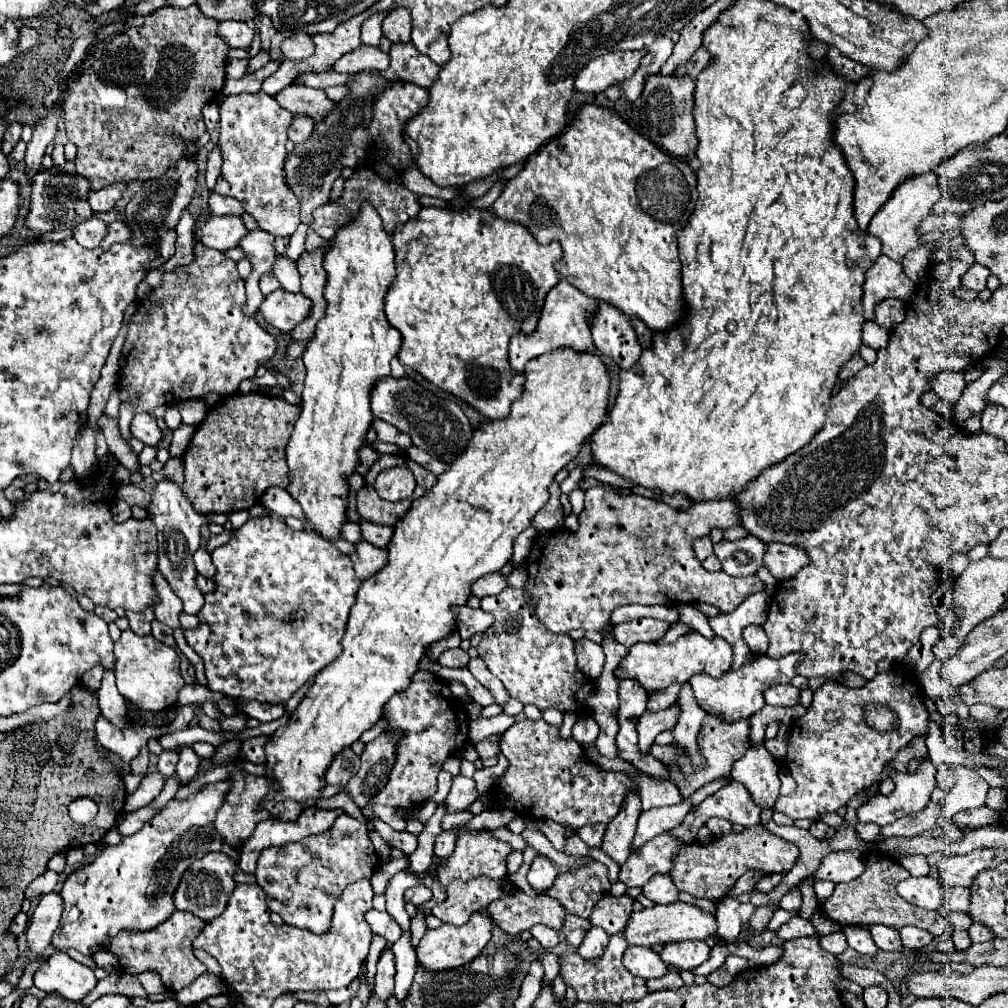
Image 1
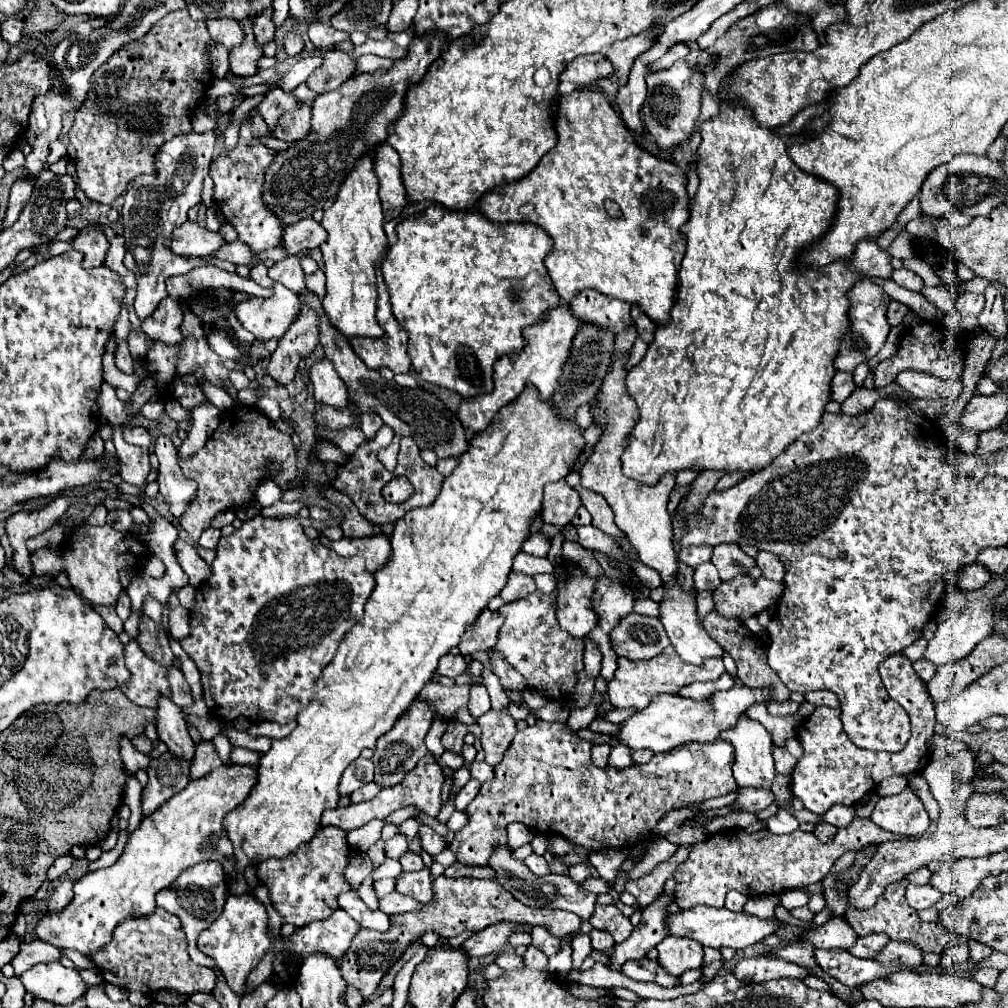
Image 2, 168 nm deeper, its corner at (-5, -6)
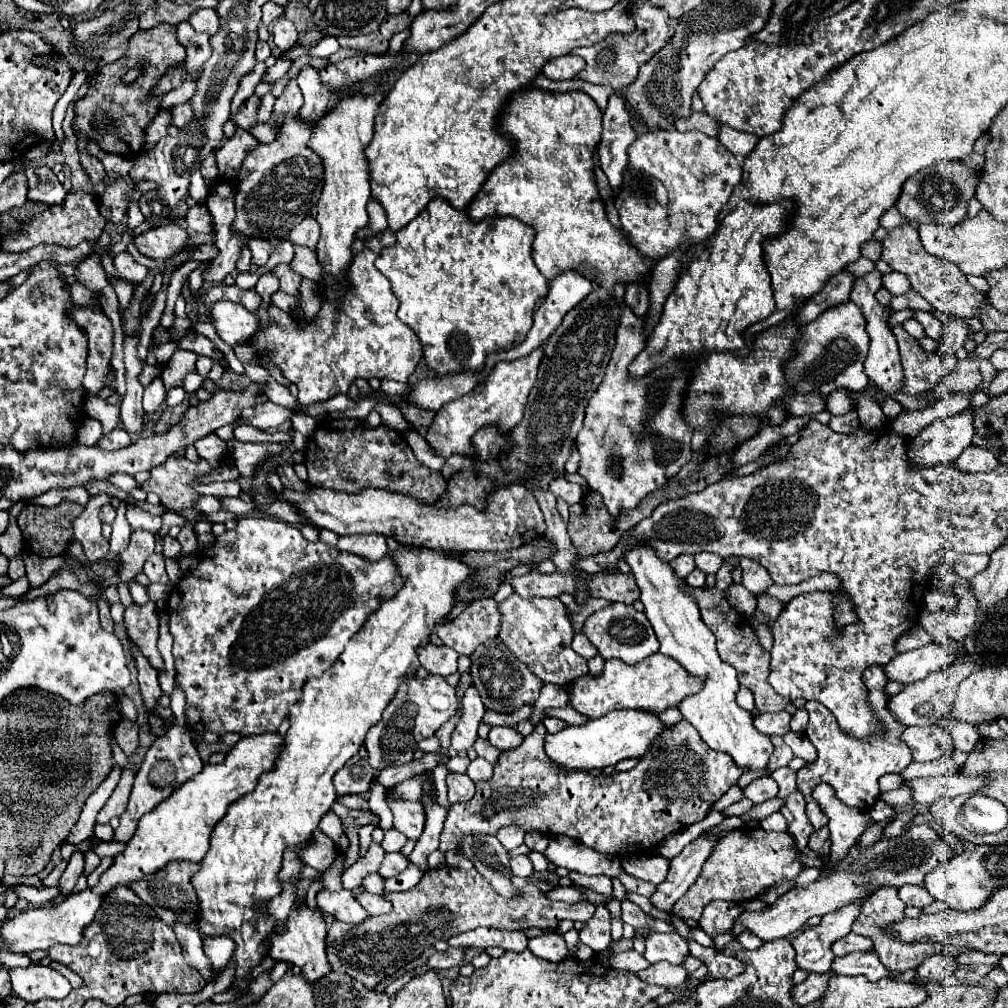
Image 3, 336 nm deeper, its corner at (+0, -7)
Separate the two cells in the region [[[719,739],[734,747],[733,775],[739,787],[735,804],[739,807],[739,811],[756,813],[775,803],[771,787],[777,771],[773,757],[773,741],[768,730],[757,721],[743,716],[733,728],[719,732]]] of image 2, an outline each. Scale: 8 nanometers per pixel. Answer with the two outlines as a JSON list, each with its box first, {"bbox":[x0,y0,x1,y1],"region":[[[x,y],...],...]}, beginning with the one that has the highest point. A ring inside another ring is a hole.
[{"bbox":[719,716,777,789],"region":[[[743,716],[734,724],[733,728],[719,732],[719,739],[734,747],[733,775],[738,787],[771,789],[777,773],[773,757],[773,741],[768,730],[762,724],[748,716]]]},{"bbox":[735,787,775,813],"region":[[[739,787],[737,800],[735,801],[739,811],[749,813],[764,810],[773,803],[775,803],[775,797],[772,789],[755,787]]]}]

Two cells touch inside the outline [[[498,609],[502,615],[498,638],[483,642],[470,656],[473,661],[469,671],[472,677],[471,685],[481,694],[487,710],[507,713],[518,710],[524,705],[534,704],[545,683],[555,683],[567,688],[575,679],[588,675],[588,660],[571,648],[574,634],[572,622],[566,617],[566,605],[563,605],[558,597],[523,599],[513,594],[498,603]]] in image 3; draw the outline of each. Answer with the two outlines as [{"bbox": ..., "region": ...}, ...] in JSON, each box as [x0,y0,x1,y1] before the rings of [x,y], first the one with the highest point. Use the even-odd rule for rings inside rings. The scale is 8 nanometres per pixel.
[{"bbox":[498,594,588,688],"region":[[[517,594],[498,603],[498,609],[501,612],[501,625],[498,639],[501,639],[507,646],[512,655],[516,659],[523,662],[532,674],[536,675],[545,684],[560,685],[567,688],[575,679],[580,679],[588,675],[588,660],[585,660],[582,655],[578,655],[571,648],[573,640],[572,622],[566,617],[566,605],[558,597],[543,597],[535,599],[523,599]]]},{"bbox":[469,638,544,713],"region":[[[494,638],[483,642],[475,649],[470,659],[473,661],[473,666],[469,671],[472,677],[471,685],[476,687],[481,694],[487,710],[508,713],[537,701],[544,685],[543,681],[532,674],[532,671],[528,670],[523,662],[516,659],[501,639]]]}]

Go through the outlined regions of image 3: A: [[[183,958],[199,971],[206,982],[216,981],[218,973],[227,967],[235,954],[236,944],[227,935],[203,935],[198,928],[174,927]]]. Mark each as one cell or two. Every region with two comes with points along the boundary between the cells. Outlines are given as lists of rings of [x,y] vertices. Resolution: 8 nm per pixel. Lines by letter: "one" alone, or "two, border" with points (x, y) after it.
A: two, border (202, 936), (201, 942), (204, 954), (218, 972)

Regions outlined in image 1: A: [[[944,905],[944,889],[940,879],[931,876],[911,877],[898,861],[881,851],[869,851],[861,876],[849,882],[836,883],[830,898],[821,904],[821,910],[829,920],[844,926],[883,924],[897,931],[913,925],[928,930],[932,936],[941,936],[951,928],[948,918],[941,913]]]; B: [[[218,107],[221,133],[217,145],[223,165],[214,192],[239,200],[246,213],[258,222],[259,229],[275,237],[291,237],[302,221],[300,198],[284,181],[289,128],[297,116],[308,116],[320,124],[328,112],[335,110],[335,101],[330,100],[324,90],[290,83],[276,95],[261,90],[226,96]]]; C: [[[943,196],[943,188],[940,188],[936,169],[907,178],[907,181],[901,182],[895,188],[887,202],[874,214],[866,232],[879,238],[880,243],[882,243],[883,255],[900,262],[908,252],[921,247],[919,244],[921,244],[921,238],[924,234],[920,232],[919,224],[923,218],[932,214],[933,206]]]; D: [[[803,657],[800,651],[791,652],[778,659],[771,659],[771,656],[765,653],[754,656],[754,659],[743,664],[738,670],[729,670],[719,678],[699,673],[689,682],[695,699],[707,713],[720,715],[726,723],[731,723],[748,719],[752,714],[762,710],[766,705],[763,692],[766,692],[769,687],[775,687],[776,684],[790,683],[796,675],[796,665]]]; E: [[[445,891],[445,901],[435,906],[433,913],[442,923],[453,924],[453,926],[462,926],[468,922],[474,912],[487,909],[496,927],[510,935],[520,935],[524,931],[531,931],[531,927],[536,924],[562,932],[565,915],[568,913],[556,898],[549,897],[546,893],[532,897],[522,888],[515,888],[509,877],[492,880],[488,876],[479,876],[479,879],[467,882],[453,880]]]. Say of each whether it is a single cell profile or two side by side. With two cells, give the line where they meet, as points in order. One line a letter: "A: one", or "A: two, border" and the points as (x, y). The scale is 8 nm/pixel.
A: two, border (910, 877), (903, 879), (896, 886), (896, 891), (915, 906), (940, 911)
B: two, border (275, 95), (275, 101), (296, 116)
C: one
D: one
E: two, border (515, 888), (511, 893), (506, 893), (500, 898), (495, 899), (485, 908)

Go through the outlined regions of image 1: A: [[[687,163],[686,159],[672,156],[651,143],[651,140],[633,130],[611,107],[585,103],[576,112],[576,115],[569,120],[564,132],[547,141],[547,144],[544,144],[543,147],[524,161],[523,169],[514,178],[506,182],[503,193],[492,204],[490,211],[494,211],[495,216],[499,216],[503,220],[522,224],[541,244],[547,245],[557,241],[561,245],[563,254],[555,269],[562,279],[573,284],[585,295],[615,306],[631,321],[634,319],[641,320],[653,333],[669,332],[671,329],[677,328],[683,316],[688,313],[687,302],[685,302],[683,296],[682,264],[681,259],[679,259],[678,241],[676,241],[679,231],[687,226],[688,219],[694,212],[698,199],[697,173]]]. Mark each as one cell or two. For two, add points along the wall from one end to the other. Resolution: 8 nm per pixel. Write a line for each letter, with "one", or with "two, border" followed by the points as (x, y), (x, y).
A: one

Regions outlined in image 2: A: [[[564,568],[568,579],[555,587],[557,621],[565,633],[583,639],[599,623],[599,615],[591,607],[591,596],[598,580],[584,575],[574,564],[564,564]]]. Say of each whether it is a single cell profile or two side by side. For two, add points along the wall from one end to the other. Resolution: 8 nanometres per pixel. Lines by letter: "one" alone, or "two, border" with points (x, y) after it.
A: one

